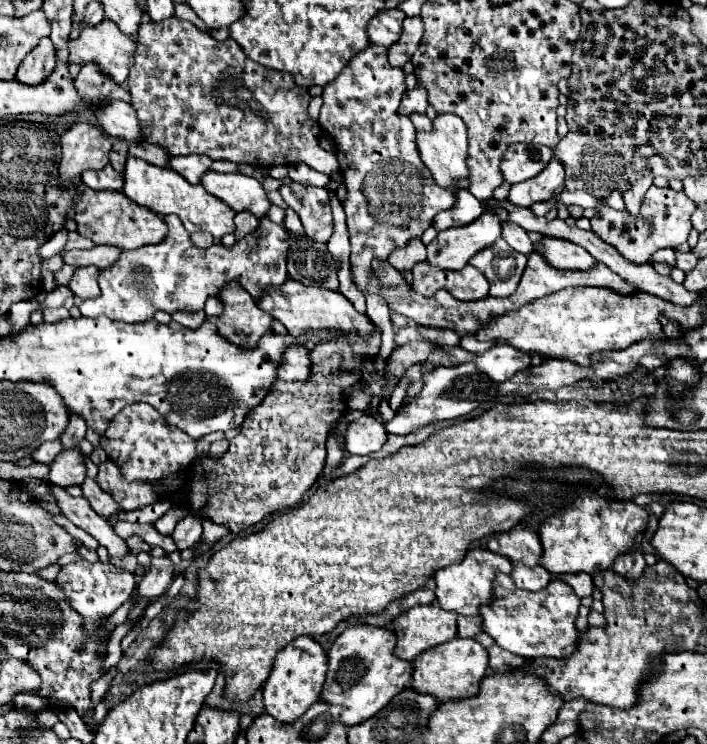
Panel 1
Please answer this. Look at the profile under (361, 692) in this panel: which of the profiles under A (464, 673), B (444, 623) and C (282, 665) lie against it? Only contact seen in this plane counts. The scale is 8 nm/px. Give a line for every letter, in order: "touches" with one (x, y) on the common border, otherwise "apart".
A: touches (411, 674)
B: touches (395, 644)
C: touches (325, 675)

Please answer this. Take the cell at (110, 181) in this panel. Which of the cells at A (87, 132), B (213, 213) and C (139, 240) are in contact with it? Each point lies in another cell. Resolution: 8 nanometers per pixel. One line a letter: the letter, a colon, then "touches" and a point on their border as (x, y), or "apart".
A: touches (92, 169)
B: touches (123, 182)
C: touches (104, 189)

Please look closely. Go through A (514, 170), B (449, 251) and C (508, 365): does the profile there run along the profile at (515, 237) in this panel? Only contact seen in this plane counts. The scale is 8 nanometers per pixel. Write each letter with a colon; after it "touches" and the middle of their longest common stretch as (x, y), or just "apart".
A: apart
B: touches (501, 228)
C: apart

